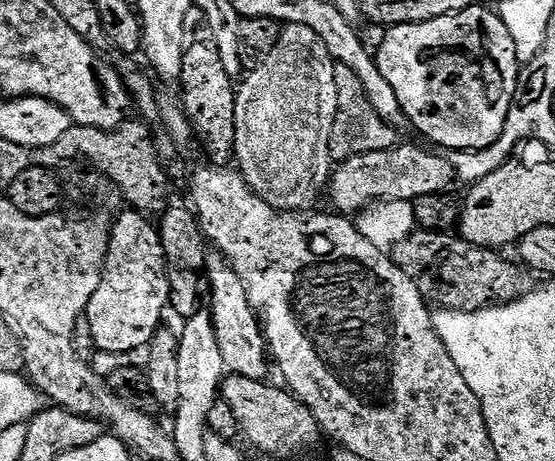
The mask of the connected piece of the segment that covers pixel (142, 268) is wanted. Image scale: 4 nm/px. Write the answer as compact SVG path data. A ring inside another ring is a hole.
M126 211L120 215L116 221L110 226L111 241L107 244L107 258L103 261L103 274L101 275L101 281L97 287L97 291L93 291L93 299L89 299L87 304L86 317L89 319L89 331L93 335L93 343L96 350L101 354L103 353L131 353L134 349L142 350L153 339L155 332L160 329L164 324L163 312L166 314L169 309L169 298L171 292L169 291L169 283L167 282L167 264L163 258L163 248L161 247L161 239L159 238L158 228L154 224L151 225L146 216L138 211Z

